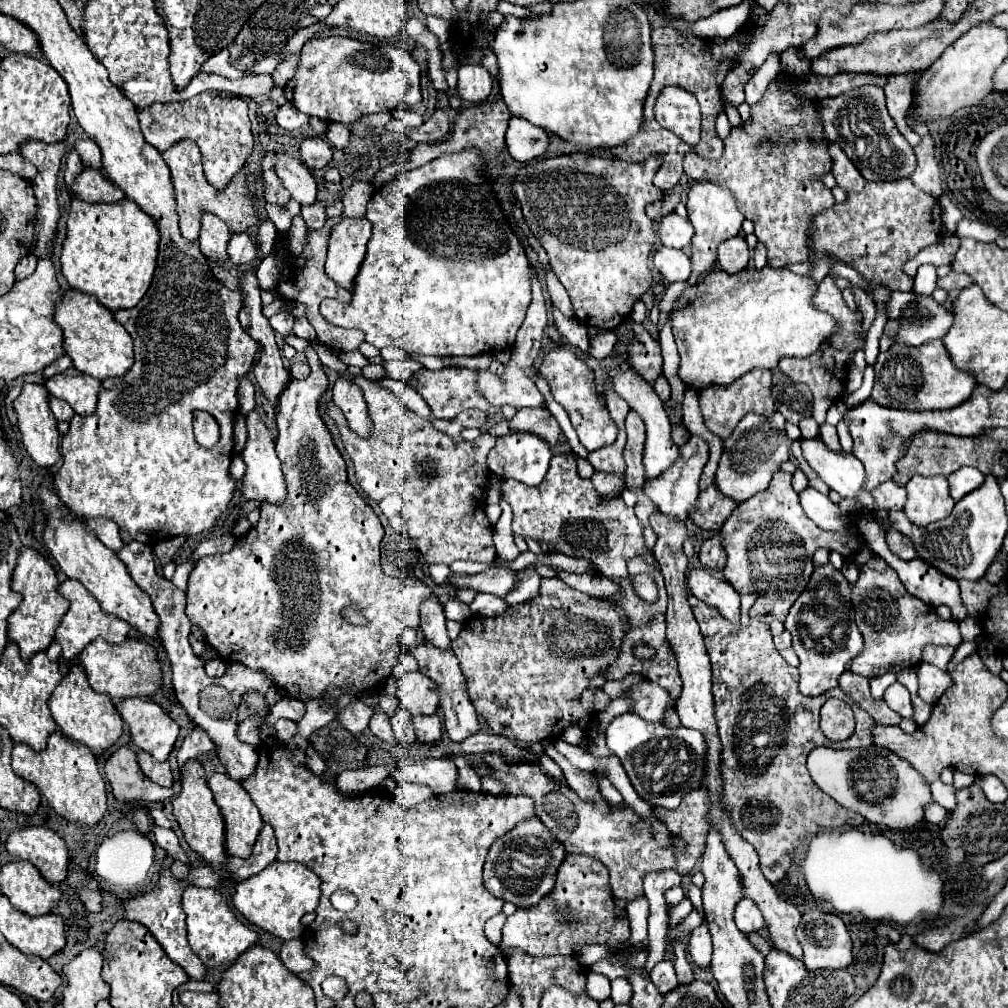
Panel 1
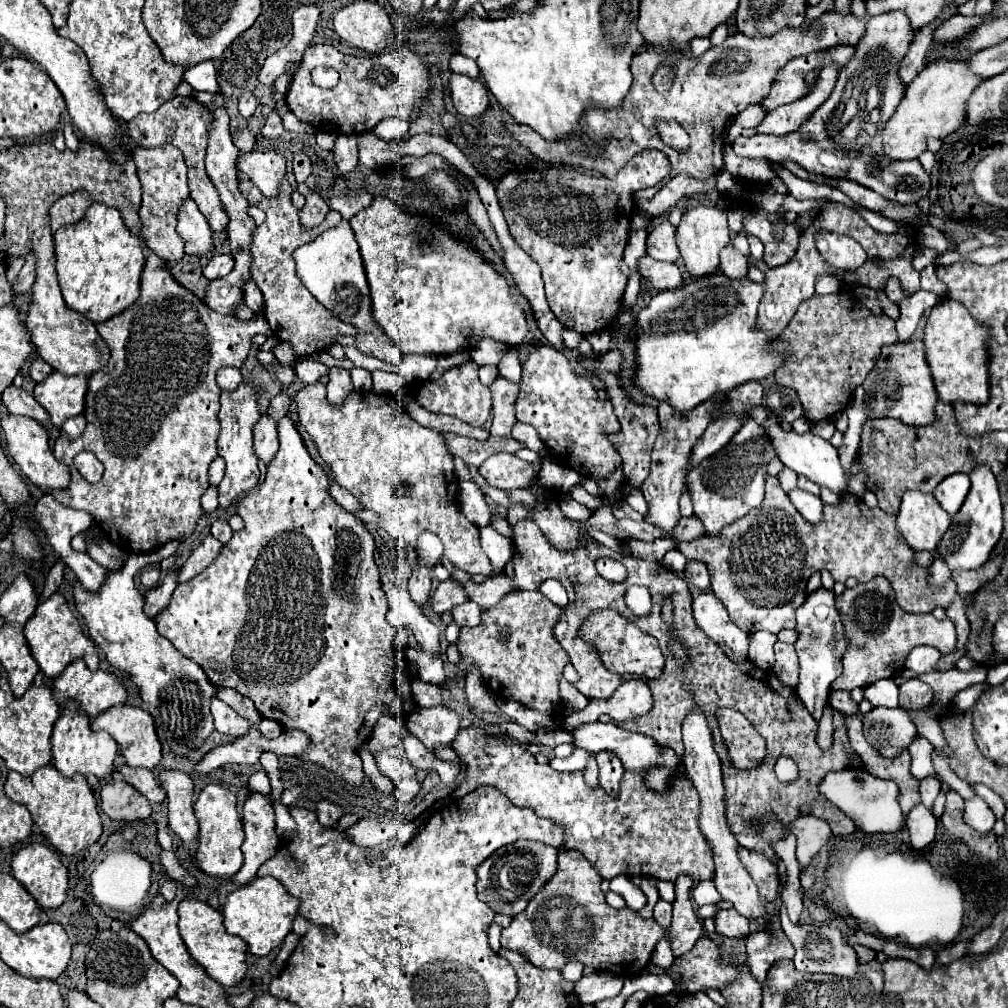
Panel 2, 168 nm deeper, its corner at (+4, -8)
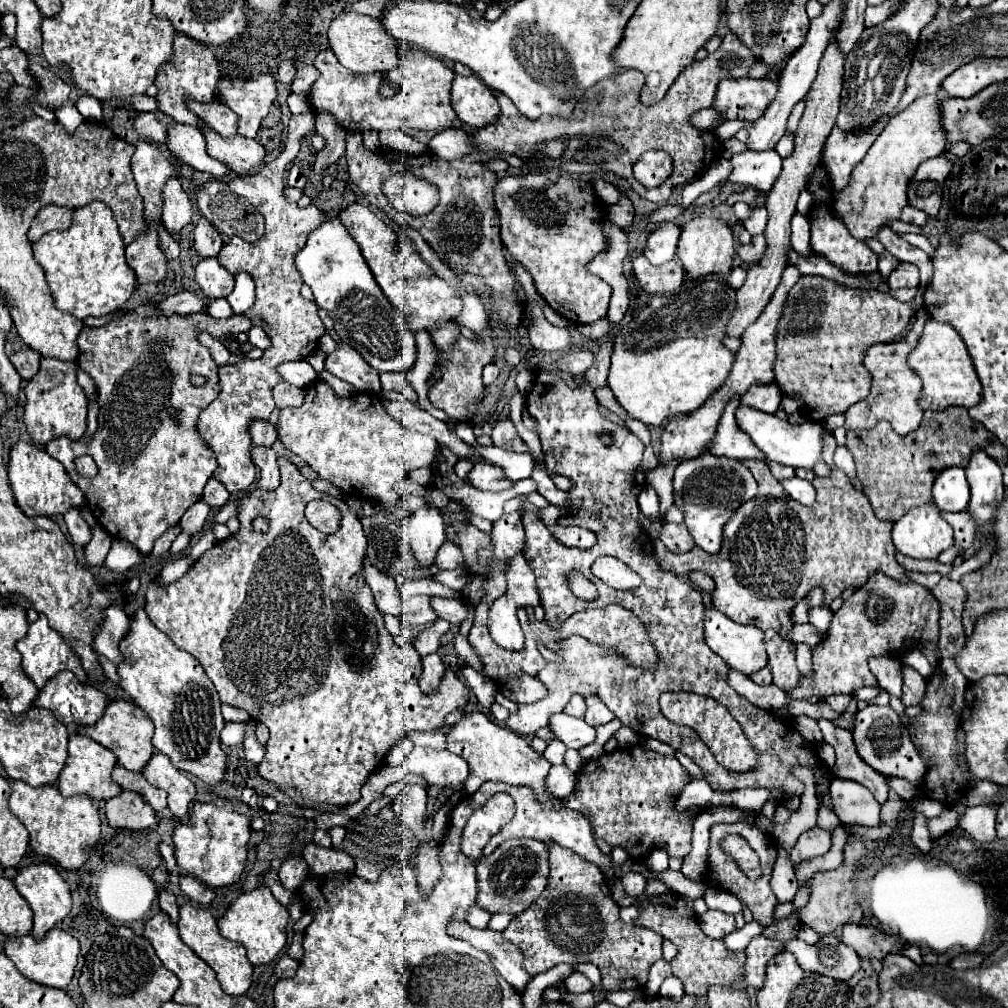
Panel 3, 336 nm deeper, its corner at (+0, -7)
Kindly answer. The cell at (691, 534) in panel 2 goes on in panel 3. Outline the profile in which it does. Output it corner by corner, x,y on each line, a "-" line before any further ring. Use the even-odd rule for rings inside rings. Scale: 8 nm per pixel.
663,523
663,531
659,537
665,547
671,553
687,553
689,549
693,549
693,539
689,537
689,531
685,529
685,525
675,525
675,523

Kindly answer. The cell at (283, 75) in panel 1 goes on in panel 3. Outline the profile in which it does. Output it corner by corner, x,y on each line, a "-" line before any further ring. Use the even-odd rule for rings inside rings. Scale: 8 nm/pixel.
341,13
329,27
329,47
337,55
339,63
353,73
385,73
393,71
397,65
397,41
387,37
385,29
377,25
377,19
365,15

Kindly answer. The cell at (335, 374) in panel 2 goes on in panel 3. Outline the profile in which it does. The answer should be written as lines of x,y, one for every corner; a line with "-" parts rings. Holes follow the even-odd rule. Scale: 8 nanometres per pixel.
337,343
337,349
333,353
327,353
325,369
335,377
355,385
357,391
361,393
380,393
381,391
379,375
373,373
373,369
369,369
369,365
361,361
361,355
345,343

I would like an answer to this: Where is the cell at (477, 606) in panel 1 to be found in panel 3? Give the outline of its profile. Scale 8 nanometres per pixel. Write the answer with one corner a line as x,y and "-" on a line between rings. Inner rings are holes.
431,597
431,607
439,619
449,621
451,625
461,625
467,619
467,607
459,599

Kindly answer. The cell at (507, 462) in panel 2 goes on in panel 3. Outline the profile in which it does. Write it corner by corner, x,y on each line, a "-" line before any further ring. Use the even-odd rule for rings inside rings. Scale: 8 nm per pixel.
475,463
467,481
479,491
503,491
513,487
505,473
491,463

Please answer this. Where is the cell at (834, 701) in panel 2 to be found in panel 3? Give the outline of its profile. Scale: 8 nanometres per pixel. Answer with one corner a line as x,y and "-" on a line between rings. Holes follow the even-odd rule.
831,695
831,697
827,697
825,701
827,701
827,705
829,705
833,711
843,713
843,711
847,709
847,705
849,705
849,695

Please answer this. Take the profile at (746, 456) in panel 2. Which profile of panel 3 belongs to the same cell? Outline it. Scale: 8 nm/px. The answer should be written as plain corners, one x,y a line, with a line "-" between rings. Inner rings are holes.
701,455
695,459
687,459
683,461
677,469
675,469
675,487
673,487
673,503
683,511
685,519
683,523
687,525
695,547
703,549
709,555
717,555
721,551
721,531
725,527
725,523
729,521
729,517
735,513
735,509
747,501
753,499
757,493
757,481
753,479
753,475
749,473
749,469
739,461
739,459
727,459
727,457
713,457
713,455

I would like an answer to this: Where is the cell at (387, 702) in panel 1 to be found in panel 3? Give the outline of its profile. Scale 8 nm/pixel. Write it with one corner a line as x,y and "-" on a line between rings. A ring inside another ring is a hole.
411,731
407,733
413,745
429,747
429,749
445,749
445,735
441,731

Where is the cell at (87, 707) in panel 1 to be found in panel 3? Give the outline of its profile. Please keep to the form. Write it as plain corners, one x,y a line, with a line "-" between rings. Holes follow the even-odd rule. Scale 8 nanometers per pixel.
77,733
69,735
69,757
67,763
59,775
57,787
63,797
73,797
73,795
87,795
91,799
111,799
121,793
121,787
111,779
111,771
117,765
117,759
109,749
97,745
95,741
89,741
89,737
81,737

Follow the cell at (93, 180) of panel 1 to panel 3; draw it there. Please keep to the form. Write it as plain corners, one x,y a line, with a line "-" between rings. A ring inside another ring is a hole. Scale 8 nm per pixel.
49,205
49,207
43,207
37,215
35,215
35,219
33,219
33,223
31,223
31,227
29,227
29,231
27,231
27,239
33,243
33,241
37,241
39,237
43,237
45,233
49,233
49,231
53,231
53,229
57,229
57,231
65,231
67,227
69,227
69,221
71,221
71,209
65,209
65,207
57,207
57,205

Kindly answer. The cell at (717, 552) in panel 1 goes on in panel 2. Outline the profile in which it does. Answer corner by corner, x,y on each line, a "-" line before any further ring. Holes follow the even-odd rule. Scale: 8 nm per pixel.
689,560
687,568
685,568
685,580
701,590
707,590
711,584
711,574
705,562
697,562
697,560

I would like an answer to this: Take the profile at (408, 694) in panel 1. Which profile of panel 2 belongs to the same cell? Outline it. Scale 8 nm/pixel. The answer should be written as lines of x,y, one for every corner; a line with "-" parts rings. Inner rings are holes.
517,590
507,594
495,608
485,610
481,626
461,628
457,640
457,668
463,674
469,674
471,668
477,666
483,674
483,682
495,696
557,716
561,702
559,676
563,674
565,664
569,664
569,656
553,636
553,628
563,614
565,608
555,606
539,590
-
503,632
507,632
505,640
501,638

